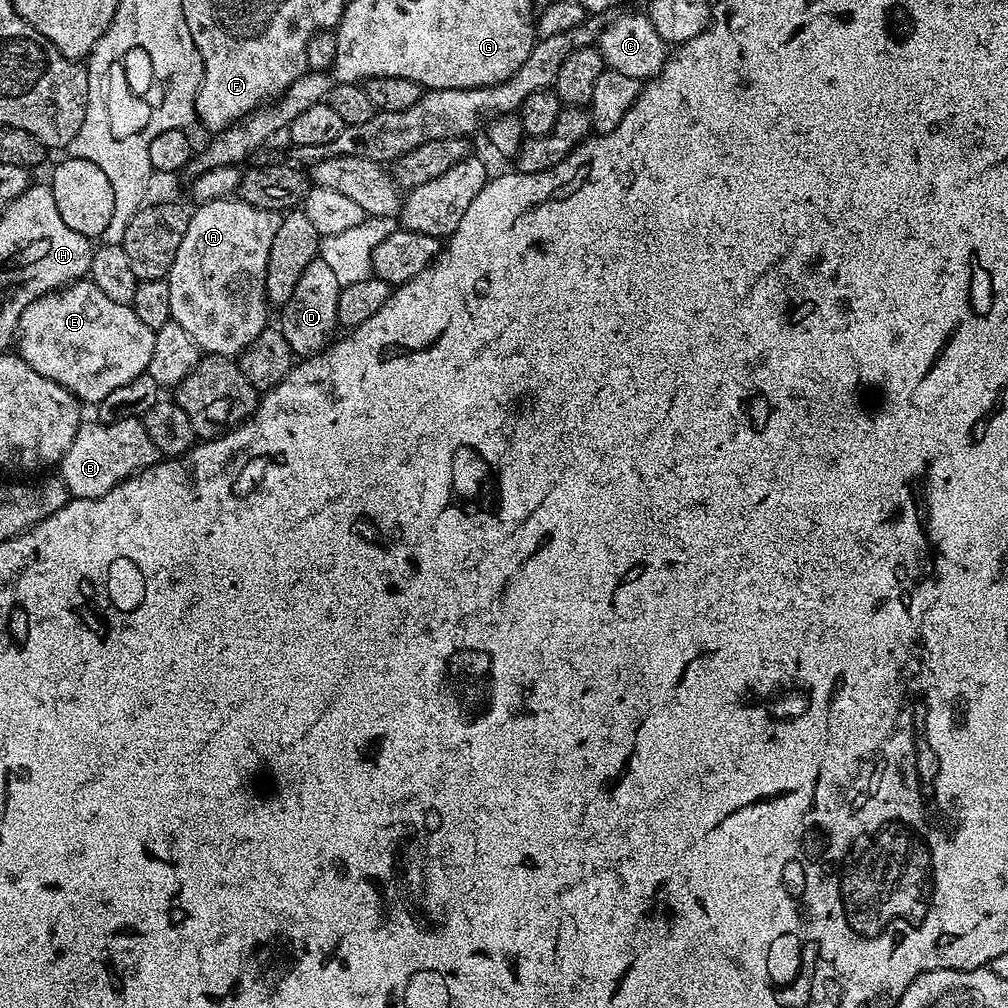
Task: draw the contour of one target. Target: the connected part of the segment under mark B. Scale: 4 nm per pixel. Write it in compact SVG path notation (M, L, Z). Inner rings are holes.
M139 419L119 420L113 424L91 423L81 423L74 442L70 442L70 450L66 450L58 465L58 475L68 488L69 497L98 498L161 459Z

